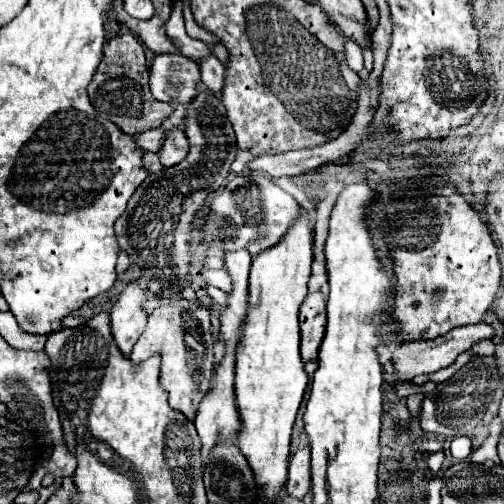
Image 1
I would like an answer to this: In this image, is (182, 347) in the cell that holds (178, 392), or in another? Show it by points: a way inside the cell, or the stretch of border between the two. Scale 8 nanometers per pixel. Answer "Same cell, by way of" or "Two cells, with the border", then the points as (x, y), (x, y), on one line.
Same cell, by way of (176, 369)

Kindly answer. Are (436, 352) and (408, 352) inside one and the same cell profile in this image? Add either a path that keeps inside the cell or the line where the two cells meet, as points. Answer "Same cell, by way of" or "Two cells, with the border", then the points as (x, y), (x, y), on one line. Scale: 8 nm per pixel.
Same cell, by way of (422, 356)

